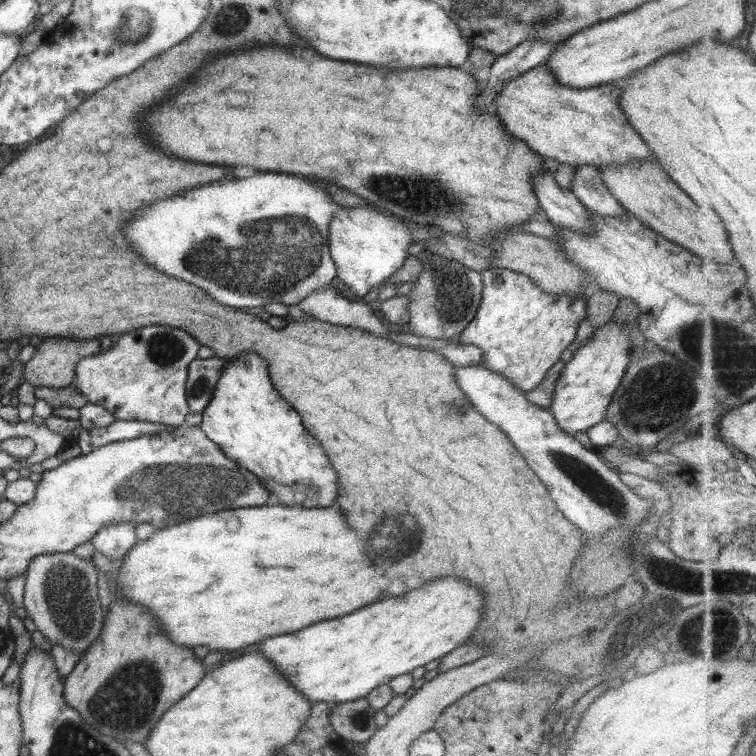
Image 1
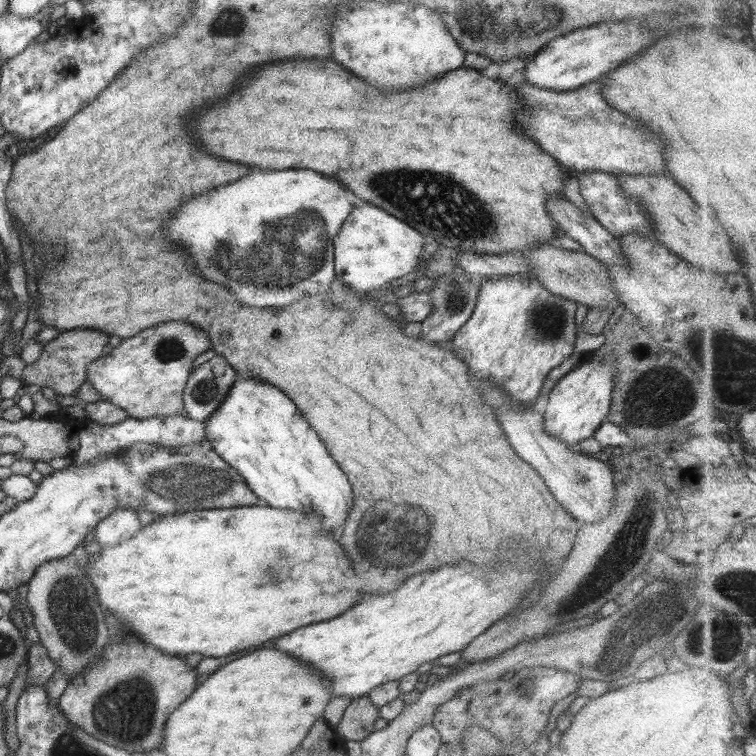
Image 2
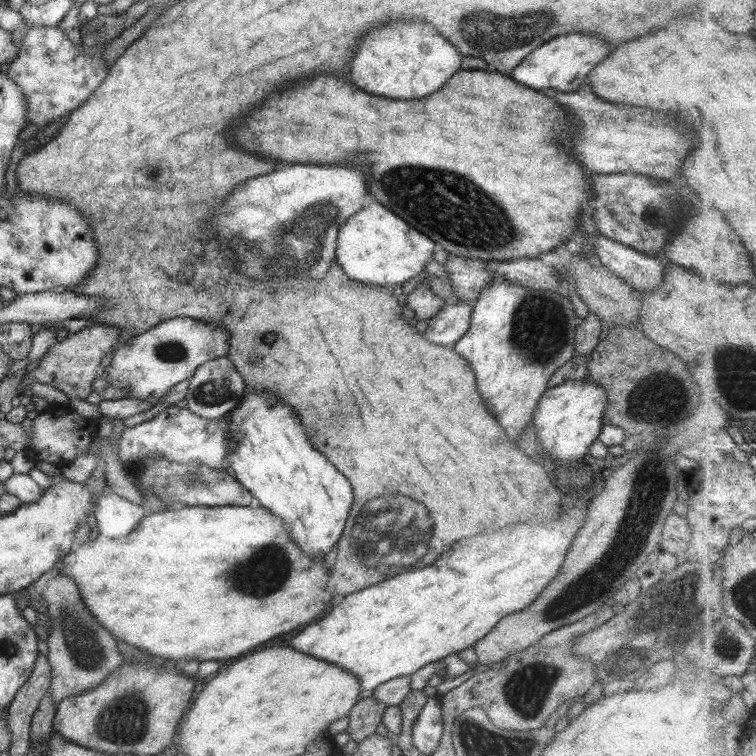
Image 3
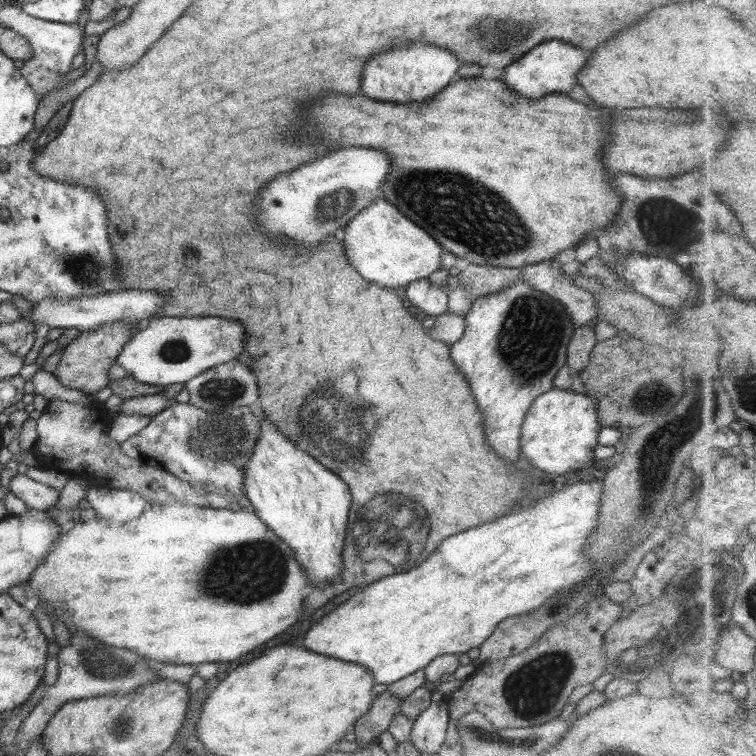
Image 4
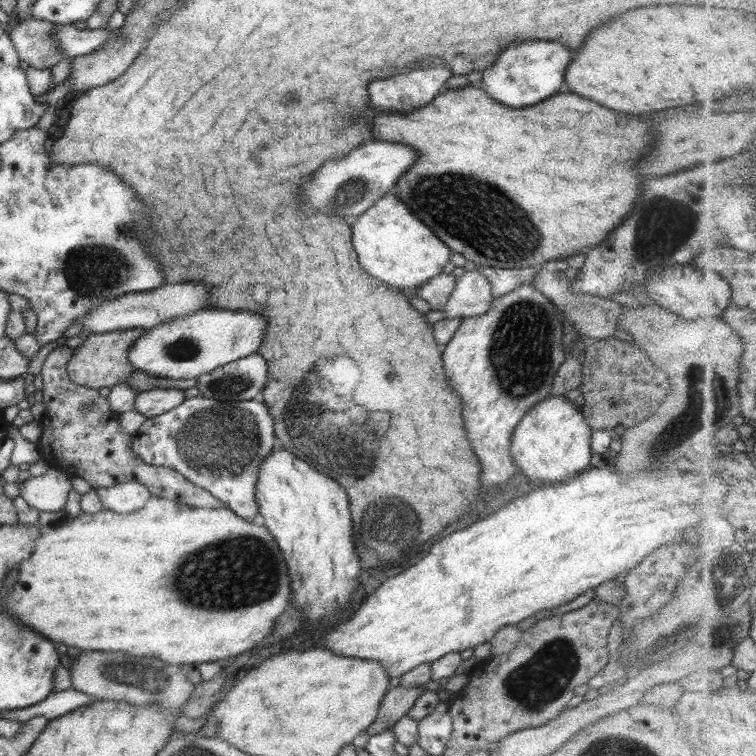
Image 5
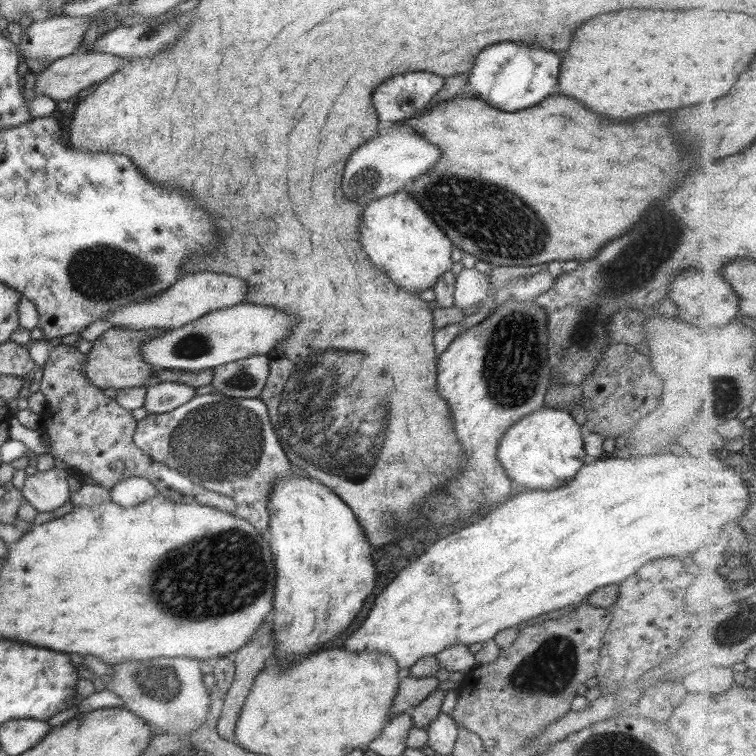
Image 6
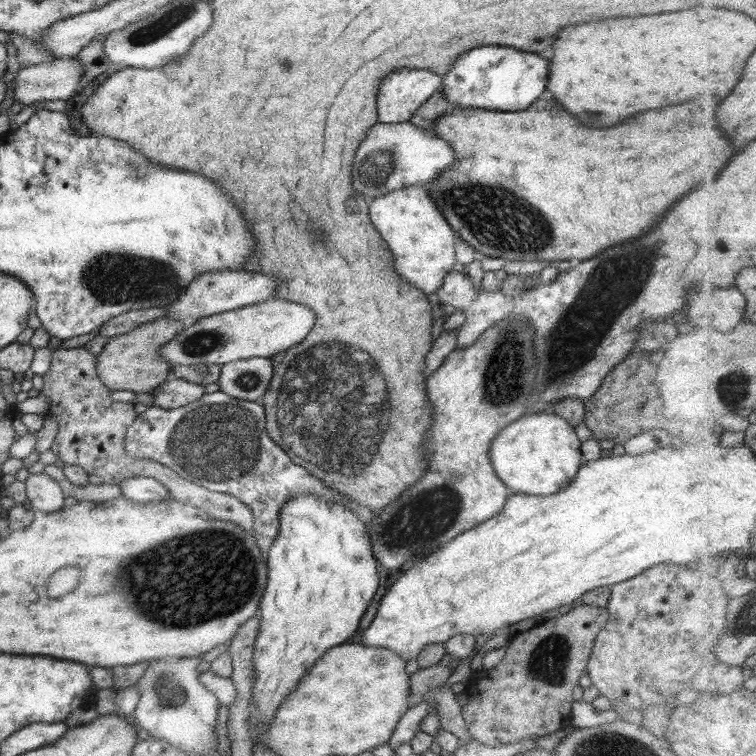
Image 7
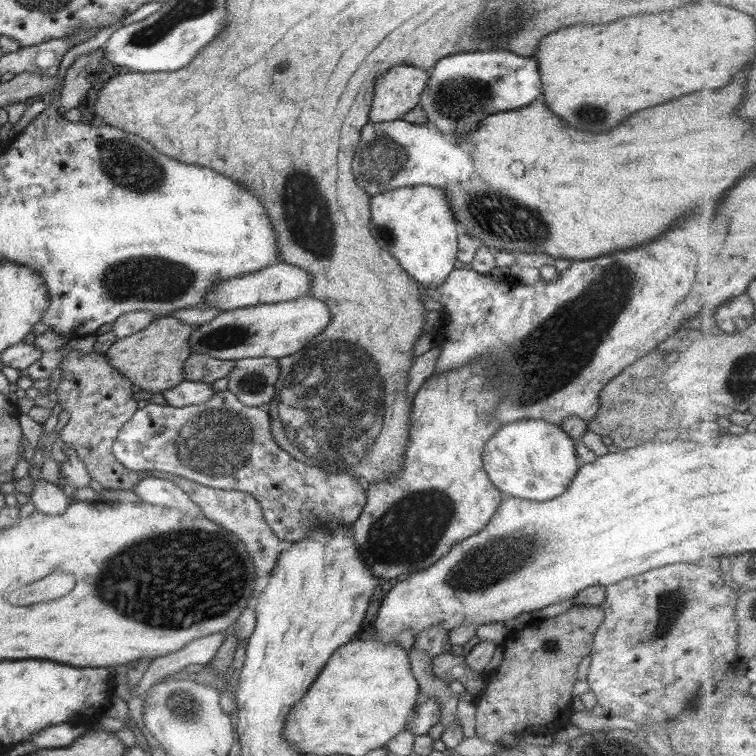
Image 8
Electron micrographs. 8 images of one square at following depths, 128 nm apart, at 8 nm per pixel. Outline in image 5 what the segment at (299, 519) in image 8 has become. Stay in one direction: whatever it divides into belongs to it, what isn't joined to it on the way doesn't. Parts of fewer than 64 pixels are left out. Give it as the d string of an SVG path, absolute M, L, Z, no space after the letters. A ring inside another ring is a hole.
M200 394L186 399L165 414L147 418L132 437L134 453L146 464L172 466L248 521L259 513L256 502L258 468L266 454L270 454L278 444L274 419L266 404L254 399L221 402Z

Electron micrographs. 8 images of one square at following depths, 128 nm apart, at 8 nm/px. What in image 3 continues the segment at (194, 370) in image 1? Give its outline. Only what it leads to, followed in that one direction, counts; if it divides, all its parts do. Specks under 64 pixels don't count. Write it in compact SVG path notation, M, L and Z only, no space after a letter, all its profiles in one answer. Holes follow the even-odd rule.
M220 356L202 363L189 379L189 388L185 395L186 407L197 416L206 419L219 419L228 416L244 398L247 390L242 375L227 356Z

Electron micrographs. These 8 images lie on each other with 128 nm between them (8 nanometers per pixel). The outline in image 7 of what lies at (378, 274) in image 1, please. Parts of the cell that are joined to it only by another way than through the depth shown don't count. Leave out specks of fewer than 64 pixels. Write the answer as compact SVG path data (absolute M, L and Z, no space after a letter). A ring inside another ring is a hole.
M409 186L369 201L369 217L387 244L397 274L426 296L436 293L456 262L457 236L448 221L442 218L426 188Z

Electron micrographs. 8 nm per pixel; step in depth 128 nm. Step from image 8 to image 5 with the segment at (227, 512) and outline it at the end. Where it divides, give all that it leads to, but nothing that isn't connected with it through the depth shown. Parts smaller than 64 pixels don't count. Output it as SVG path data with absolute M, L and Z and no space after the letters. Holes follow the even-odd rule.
M68 346L54 349L46 357L41 370L45 415L40 421L37 444L41 458L58 467L70 477L80 476L93 488L110 488L123 482L136 481L150 489L154 497L166 498L201 509L224 508L225 504L211 492L194 486L185 476L170 467L146 464L132 449L132 437L122 431L119 415L110 409L109 401L97 390L80 386L70 380L66 364L74 350Z

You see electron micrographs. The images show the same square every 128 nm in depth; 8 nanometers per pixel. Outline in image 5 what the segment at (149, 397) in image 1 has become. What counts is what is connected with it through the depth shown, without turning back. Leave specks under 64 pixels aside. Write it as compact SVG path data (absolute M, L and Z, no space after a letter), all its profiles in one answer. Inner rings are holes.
M199 309L195 314L162 322L138 338L128 351L130 366L146 375L172 379L198 378L211 370L258 352L266 337L266 317L253 312Z

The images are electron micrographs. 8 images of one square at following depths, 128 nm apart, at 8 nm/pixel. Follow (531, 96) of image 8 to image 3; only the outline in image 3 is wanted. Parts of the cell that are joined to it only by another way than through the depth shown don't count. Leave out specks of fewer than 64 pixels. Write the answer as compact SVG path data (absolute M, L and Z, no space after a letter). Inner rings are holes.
M576 31L576 34L566 34L551 38L542 46L534 49L514 69L510 75L512 80L522 84L528 89L548 92L556 90L563 93L577 91L583 82L587 82L588 74L606 59L610 52L608 44L596 38L596 34L586 34L583 31Z

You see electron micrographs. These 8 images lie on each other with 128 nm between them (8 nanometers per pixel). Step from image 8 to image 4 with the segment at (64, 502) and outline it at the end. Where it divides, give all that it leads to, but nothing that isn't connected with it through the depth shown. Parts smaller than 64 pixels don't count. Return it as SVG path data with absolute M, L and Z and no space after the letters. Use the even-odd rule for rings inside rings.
M24 473L16 474L10 482L10 492L26 506L34 510L47 511L58 502L59 493L49 485L36 482Z

